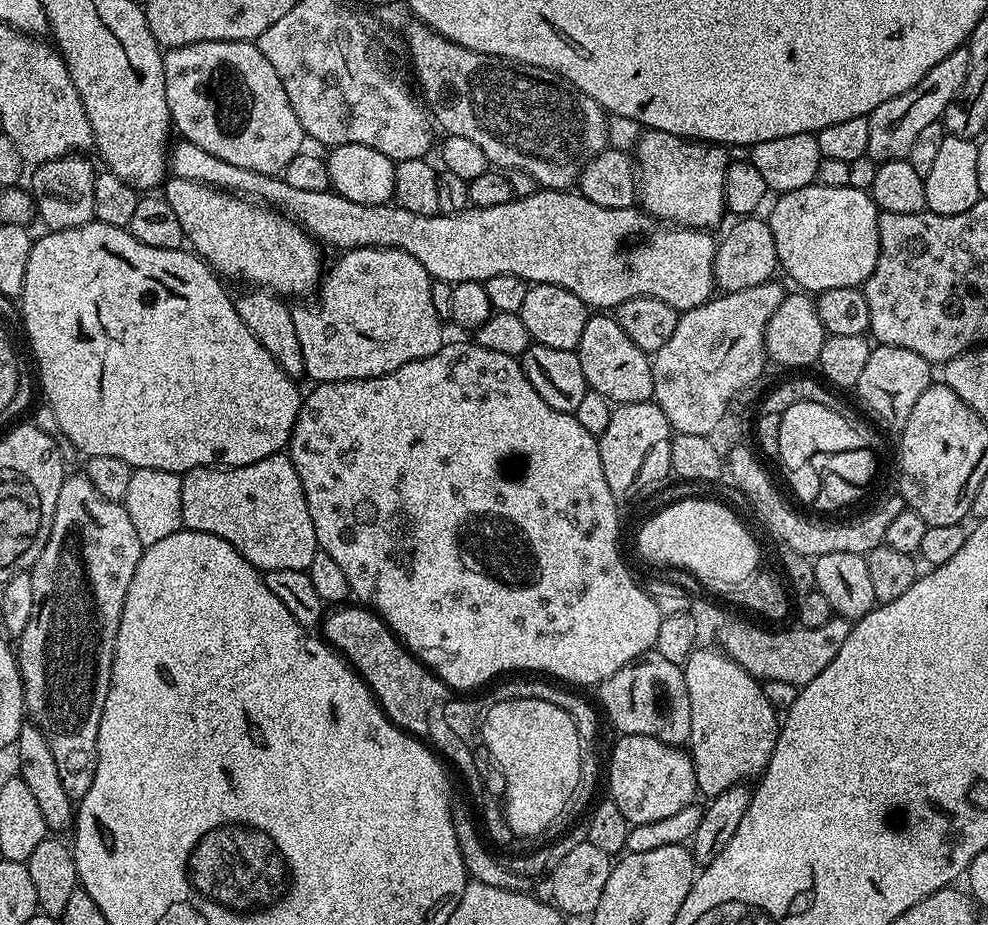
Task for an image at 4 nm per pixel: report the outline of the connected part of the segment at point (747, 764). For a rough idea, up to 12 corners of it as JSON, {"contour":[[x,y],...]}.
{"contour":[[719,647],[683,665],[705,797],[759,777],[778,713]]}

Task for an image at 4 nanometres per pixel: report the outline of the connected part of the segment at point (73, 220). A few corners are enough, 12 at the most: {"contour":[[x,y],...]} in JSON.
{"contour":[[80,154],[35,169],[34,208],[53,232],[90,224],[97,169]]}

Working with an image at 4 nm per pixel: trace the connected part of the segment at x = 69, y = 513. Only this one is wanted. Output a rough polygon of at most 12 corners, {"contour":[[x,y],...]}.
{"contour":[[65,475],[18,638],[27,719],[80,801],[126,590],[123,503]]}

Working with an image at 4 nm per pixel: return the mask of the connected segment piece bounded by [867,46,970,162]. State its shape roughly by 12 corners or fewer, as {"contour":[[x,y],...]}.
{"contour":[[954,50],[918,86],[869,112],[868,157],[903,160],[970,70]]}

